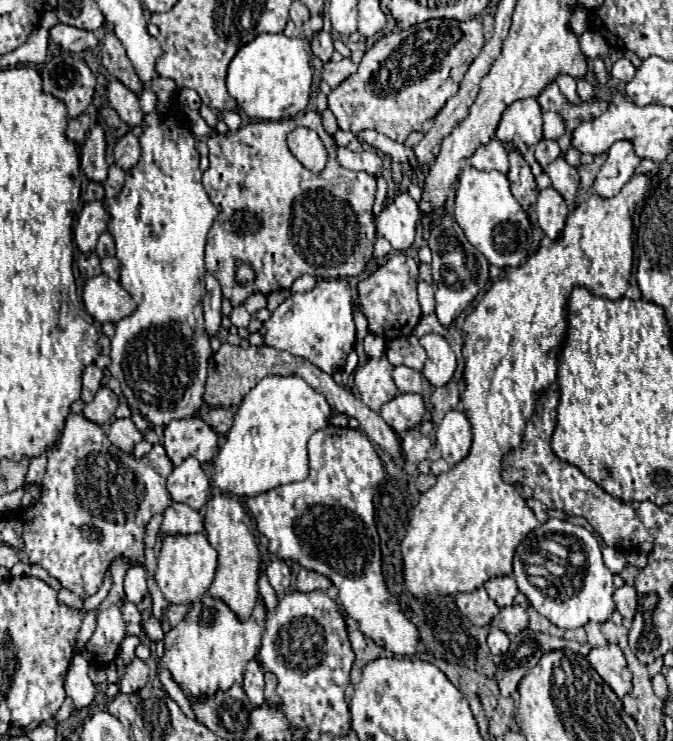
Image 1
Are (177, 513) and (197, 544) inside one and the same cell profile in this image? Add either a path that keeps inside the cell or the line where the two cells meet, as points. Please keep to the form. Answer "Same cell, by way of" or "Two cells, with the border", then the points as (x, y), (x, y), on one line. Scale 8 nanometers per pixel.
Two cells, with the border (157, 557), (160, 555), (160, 552), (162, 551), (163, 541), (167, 537), (205, 533)

